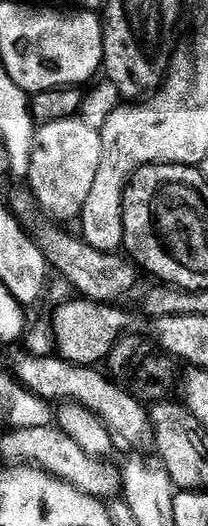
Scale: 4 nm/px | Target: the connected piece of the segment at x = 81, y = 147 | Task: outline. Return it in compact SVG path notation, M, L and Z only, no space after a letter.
M75 117L64 120L56 120L41 124L37 128L36 138L33 141L30 171L26 183L38 201L39 207L49 216L53 222L67 225L66 223L79 220L87 199L90 197L91 188L97 179L98 167L102 161L102 139L99 130L88 124L83 118Z

